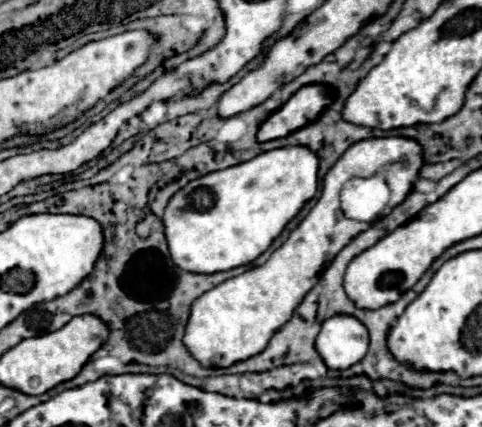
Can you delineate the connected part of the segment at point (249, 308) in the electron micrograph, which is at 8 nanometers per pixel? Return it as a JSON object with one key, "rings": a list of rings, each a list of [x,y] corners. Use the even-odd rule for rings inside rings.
{"rings":[[[402,136],[396,138],[370,138],[352,144],[342,158],[328,170],[322,184],[322,196],[310,214],[292,230],[288,240],[272,252],[264,266],[250,268],[248,272],[230,278],[212,290],[204,292],[192,304],[190,320],[184,334],[184,346],[204,368],[228,368],[234,362],[248,360],[254,354],[260,354],[268,340],[292,318],[294,310],[300,306],[300,300],[314,288],[322,270],[330,266],[336,254],[350,244],[360,232],[370,228],[370,222],[356,222],[342,214],[340,208],[340,190],[350,178],[370,178],[378,168],[390,164],[388,186],[390,186],[390,204],[384,214],[388,216],[392,208],[402,204],[412,192],[424,156],[420,156],[420,144]],[[406,154],[410,160],[408,168],[400,168],[398,160]]]}

